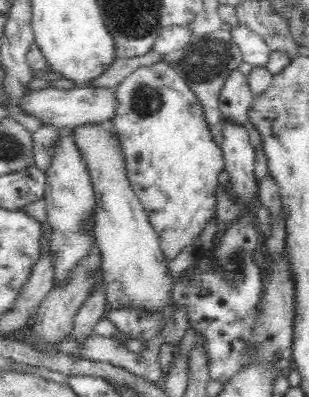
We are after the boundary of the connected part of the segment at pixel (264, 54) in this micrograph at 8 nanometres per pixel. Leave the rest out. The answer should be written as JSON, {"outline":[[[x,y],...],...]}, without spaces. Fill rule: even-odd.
{"outline":[[[239,23],[239,25],[230,29],[229,34],[231,34],[233,42],[239,46],[242,61],[259,67],[265,66],[265,63],[269,61],[272,51],[269,50],[264,39],[254,31],[251,31],[246,25]]]}

